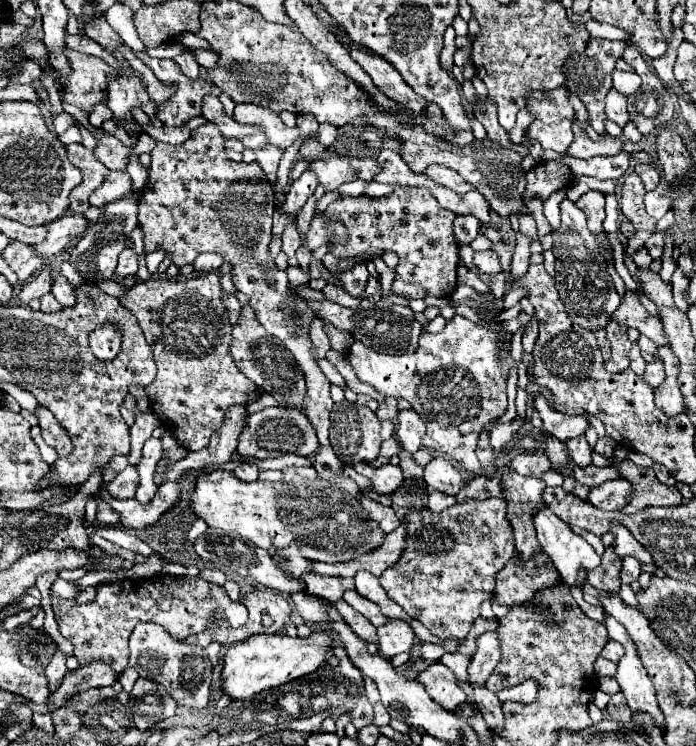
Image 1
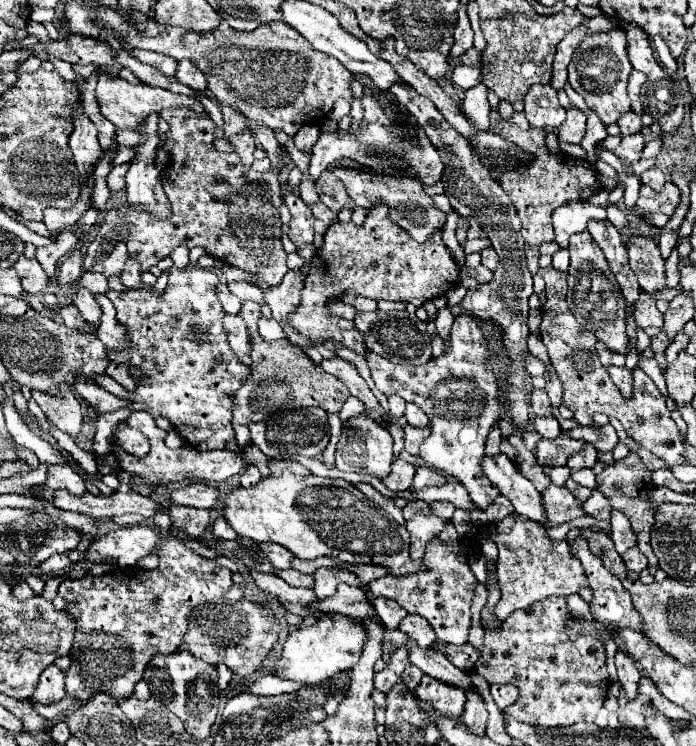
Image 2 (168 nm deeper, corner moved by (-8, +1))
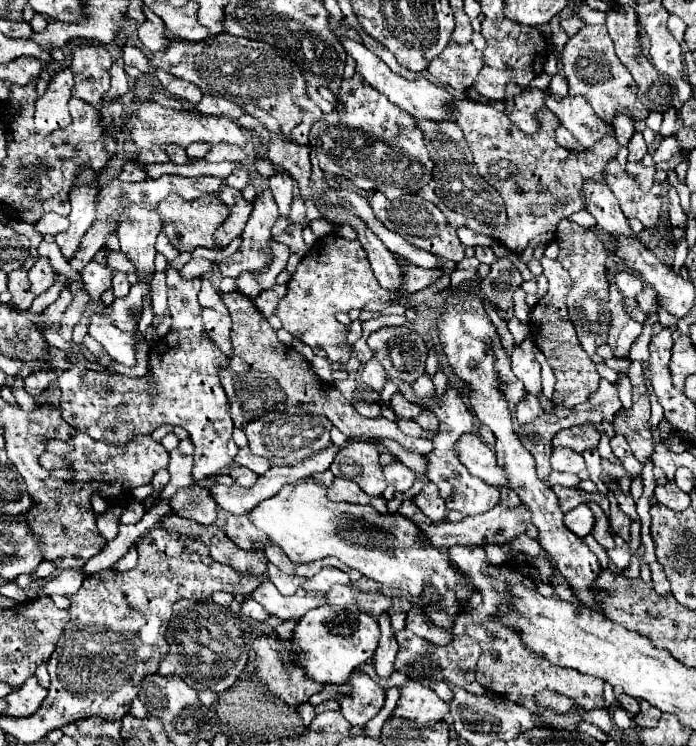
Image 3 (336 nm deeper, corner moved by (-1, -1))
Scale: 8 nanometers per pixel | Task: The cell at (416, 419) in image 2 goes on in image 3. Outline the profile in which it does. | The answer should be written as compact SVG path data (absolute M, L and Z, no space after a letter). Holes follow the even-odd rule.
M394 393L390 399L390 407L394 409L394 413L402 419L416 419L420 415L422 409L418 409L416 403L410 403L408 399L402 399L402 395Z

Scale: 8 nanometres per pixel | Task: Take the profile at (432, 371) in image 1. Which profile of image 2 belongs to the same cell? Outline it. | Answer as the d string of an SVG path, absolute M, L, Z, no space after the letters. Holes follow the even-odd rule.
M469 315L455 317L451 327L451 347L437 359L421 367L395 365L375 353L367 353L367 363L377 389L385 395L399 395L401 399L419 405L431 419L431 435L421 443L419 457L427 467L439 469L455 477L469 493L479 509L487 509L501 493L483 475L479 461L485 453L485 437L499 421L497 381L491 369L487 341L477 321Z

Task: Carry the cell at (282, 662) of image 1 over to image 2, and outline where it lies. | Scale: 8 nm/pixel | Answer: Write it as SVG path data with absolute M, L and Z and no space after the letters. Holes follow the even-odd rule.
M341 613L323 615L311 627L295 629L289 633L283 653L277 659L275 673L281 679L293 679L315 685L319 681L335 677L341 671L349 671L359 661L365 641L367 641L367 631L363 623Z

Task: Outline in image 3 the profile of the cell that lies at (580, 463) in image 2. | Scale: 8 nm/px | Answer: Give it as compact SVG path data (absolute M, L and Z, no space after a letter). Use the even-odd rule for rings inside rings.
M558 447L558 449L552 451L552 469L554 471L568 471L568 473L578 475L580 471L586 469L586 461L578 451Z

